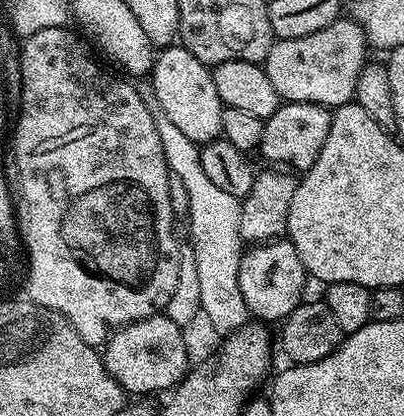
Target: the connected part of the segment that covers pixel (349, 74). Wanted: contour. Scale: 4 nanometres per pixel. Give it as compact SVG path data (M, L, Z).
M352 17L336 18L327 28L311 36L282 38L274 41L263 63L267 80L285 102L310 102L326 108L346 106L354 101L359 72L367 61L367 43L360 24Z

